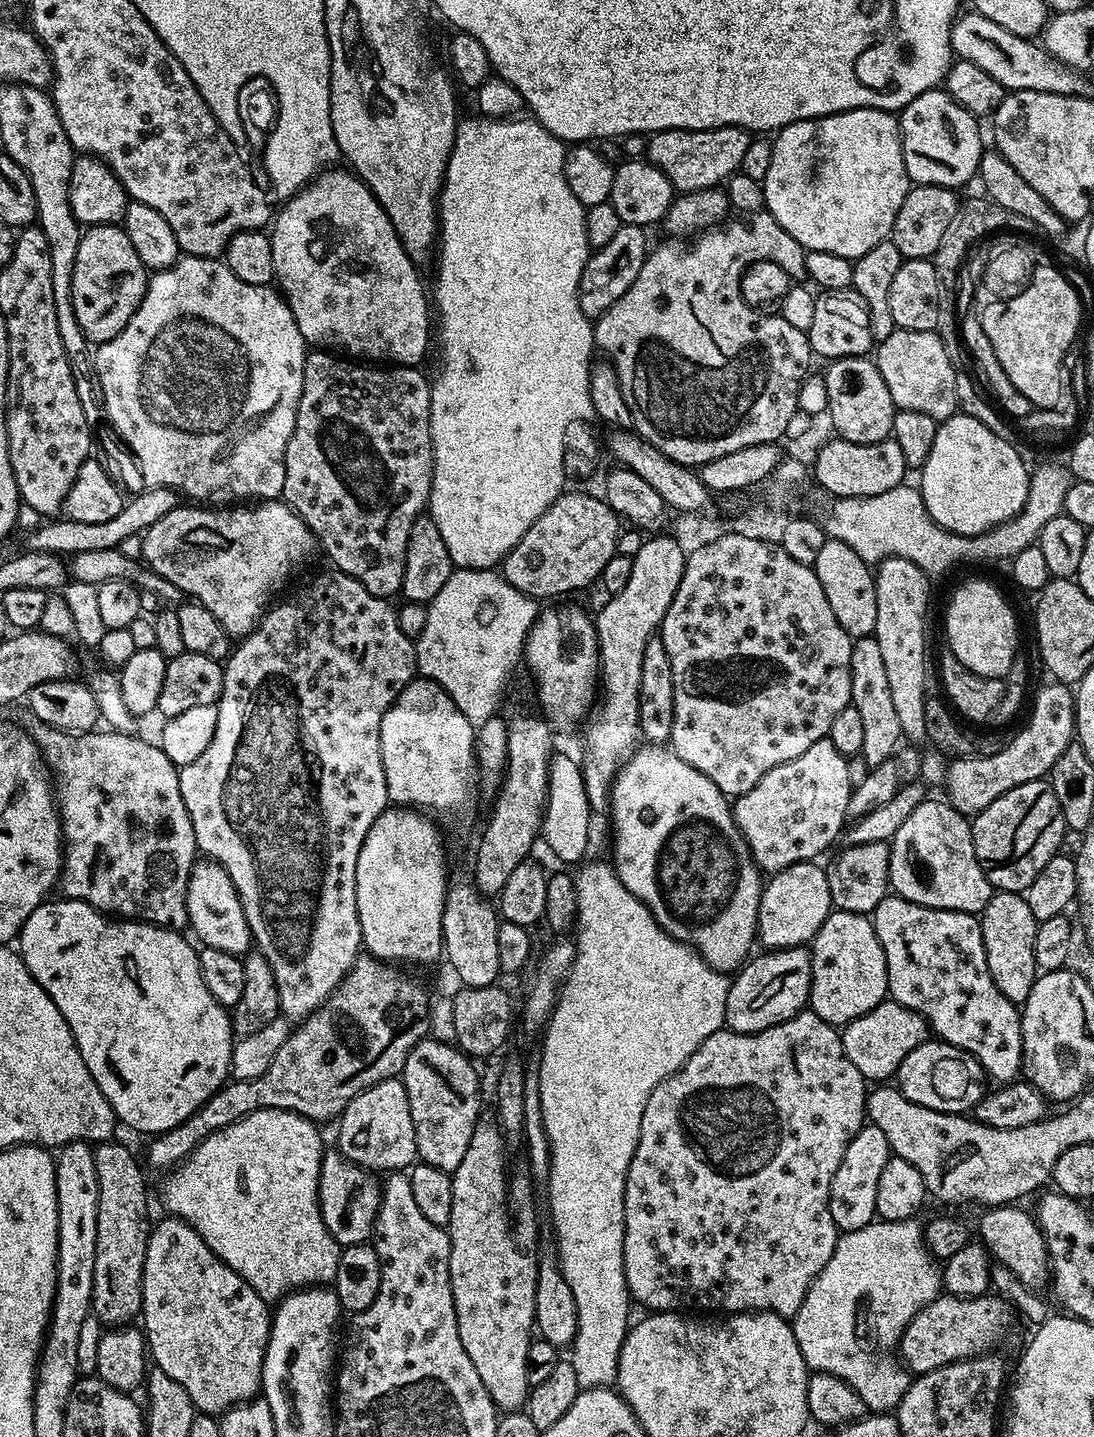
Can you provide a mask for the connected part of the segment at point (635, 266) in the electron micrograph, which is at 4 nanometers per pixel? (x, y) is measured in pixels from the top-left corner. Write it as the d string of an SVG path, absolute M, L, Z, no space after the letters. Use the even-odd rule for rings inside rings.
M621 224L618 234L614 234L606 246L589 255L578 286L578 306L582 306L582 314L586 314L589 320L599 320L610 306L614 306L614 302L618 302L618 298L622 298L622 294L626 294L626 290L630 290L630 286L634 286L634 278L638 278L638 270L642 270L650 251L648 234L633 224Z

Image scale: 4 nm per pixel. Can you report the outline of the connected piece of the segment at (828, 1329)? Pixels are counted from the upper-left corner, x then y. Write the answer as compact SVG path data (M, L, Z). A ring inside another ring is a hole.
M915 1219L910 1220L881 1220L862 1226L862 1230L850 1230L843 1233L836 1241L836 1249L826 1262L826 1266L814 1278L814 1282L808 1287L806 1298L790 1323L794 1330L794 1338L798 1342L798 1350L802 1350L802 1358L813 1371L828 1372L830 1370L846 1370L846 1340L852 1340L852 1336L858 1331L859 1310L866 1302L866 1307L871 1310L876 1321L882 1326L881 1342L890 1340L890 1362L882 1362L878 1370L878 1384L876 1386L858 1386L858 1398L868 1407L869 1413L891 1413L901 1402L906 1390L912 1384L913 1377L907 1368L898 1359L897 1348L900 1336L906 1330L906 1326L930 1301L936 1299L942 1292L942 1268L934 1259L931 1252L924 1244L924 1229Z

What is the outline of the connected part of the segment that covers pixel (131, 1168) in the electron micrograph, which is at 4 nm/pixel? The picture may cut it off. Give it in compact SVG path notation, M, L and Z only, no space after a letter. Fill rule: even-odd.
M113 1138L110 1140L105 1140L103 1142L97 1143L94 1148L94 1166L98 1169L98 1242L97 1242L97 1249L95 1251L95 1263L94 1263L94 1278L93 1278L93 1296L92 1296L92 1305L91 1305L91 1315L97 1316L100 1319L101 1325L104 1326L124 1326L127 1325L129 1322L135 1321L132 1320L141 1315L142 1309L144 1307L144 1299L142 1298L142 1282L144 1281L144 1263L146 1262L146 1246L148 1245L148 1233L150 1231L150 1220L148 1224L148 1184L144 1181L144 1172L145 1169L142 1167L140 1169L140 1164L136 1161L136 1156L134 1153L131 1152L130 1149L127 1148L124 1144L119 1144L119 1139Z

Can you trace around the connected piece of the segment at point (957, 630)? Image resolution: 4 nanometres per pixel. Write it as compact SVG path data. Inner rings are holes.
M968 580L953 594L944 616L944 632L948 635L947 651L952 652L966 670L974 670L974 674L982 674L982 678L1007 677L1010 666L1018 658L1016 643L1020 632L1016 629L1016 616L1007 598L984 580Z

